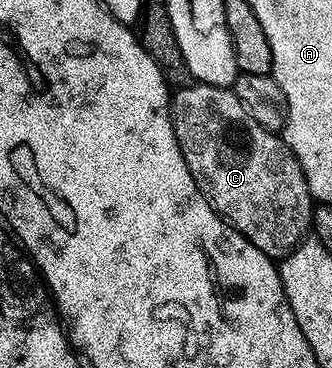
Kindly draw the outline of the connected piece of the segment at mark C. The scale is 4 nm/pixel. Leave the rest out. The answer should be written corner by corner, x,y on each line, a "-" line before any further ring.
192,84
176,89
173,94
173,121
175,124
175,138
179,141
179,147
183,153
185,164
189,168
189,172
194,176
195,182
199,185
199,189
207,195
210,203
214,206
215,211
220,214
227,222
231,223
237,232
241,232
258,250
265,252
267,257
272,260
280,260
288,257
300,245
299,242
303,237
308,237
311,230
311,211
313,209
313,199
311,190
307,186
307,181
303,175
301,164
295,159
291,149
287,143
283,141
278,133
266,130
264,126
259,126
257,120
253,120
253,116
245,108
245,104
241,104
241,100
235,95
234,89
225,86
205,86
202,84

